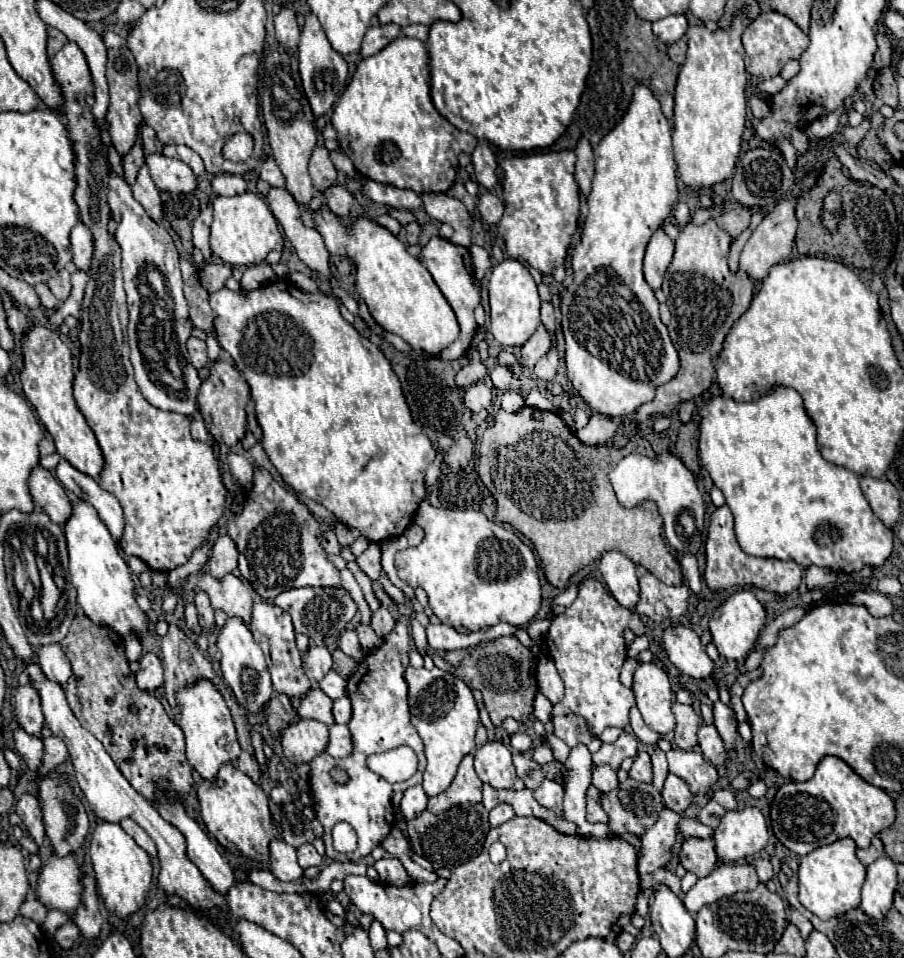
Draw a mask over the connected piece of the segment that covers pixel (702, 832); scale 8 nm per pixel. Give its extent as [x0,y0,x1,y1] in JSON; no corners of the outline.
[678,818,714,840]

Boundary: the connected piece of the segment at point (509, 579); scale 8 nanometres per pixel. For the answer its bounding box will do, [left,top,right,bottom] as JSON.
[396,498,542,632]

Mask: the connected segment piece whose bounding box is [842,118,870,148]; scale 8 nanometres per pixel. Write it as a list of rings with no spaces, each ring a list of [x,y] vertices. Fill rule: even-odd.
[[[864,118],[864,122],[858,126],[858,128],[850,128],[850,126],[846,126],[844,128],[844,138],[846,138],[846,142],[850,144],[850,146],[858,146],[858,142],[864,138],[864,134],[868,132],[868,128],[870,128],[870,118]]]

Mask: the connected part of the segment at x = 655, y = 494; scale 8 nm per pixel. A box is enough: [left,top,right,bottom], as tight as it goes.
[610,450,706,554]

